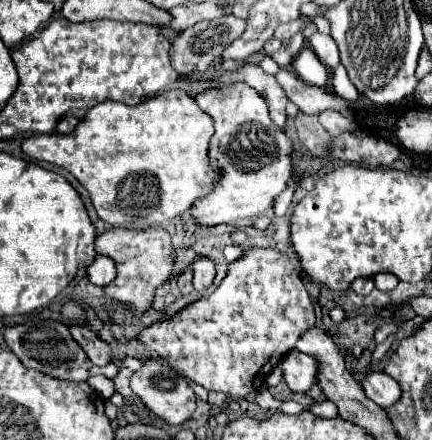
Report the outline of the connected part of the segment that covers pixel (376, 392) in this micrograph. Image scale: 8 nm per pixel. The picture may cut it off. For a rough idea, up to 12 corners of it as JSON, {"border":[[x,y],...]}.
{"border":[[382,371],[370,373],[364,393],[380,407],[398,403],[400,385]]}

